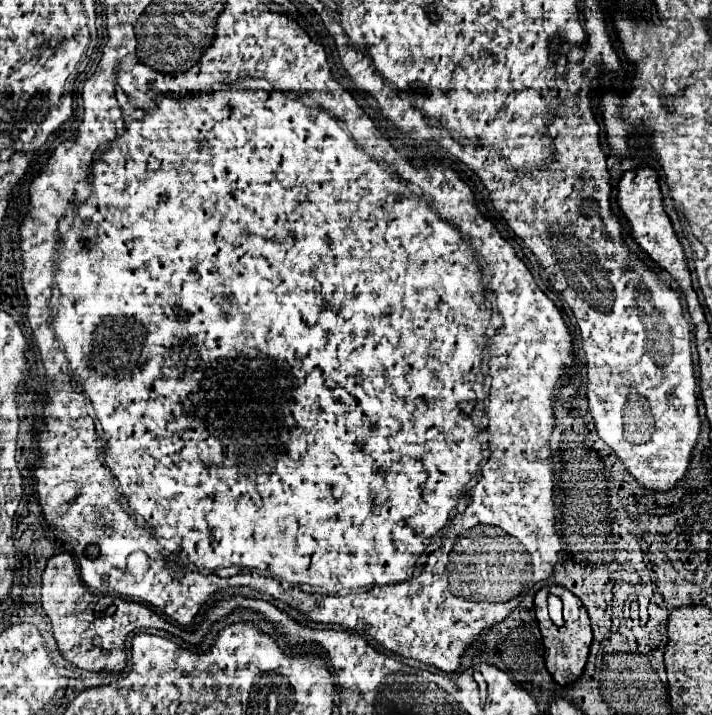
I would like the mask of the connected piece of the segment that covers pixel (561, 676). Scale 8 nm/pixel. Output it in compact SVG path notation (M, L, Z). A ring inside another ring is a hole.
M551 584L551 586L543 586L535 594L535 614L537 614L539 628L541 628L543 642L545 642L547 670L551 672L551 676L555 678L555 682L561 684L561 686L575 682L581 676L583 668L585 668L587 654L589 654L589 644L593 640L589 616L587 616L587 610L585 610L583 602L573 592L569 592L565 586ZM547 594L555 594L555 596L561 598L561 602L563 602L563 626L555 626L553 620L549 618L549 612L547 612Z

